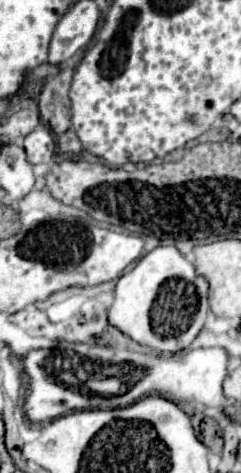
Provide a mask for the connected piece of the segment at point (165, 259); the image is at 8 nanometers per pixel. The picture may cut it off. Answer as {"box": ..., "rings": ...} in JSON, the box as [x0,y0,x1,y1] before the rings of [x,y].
{"box":[108,247,208,353],"rings":[[[156,247],[146,253],[132,271],[118,279],[108,323],[140,345],[174,353],[186,349],[200,333],[208,313],[206,293],[206,279],[196,275],[194,265],[188,263],[176,247]]]}

